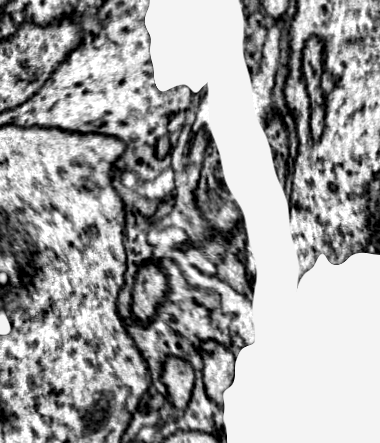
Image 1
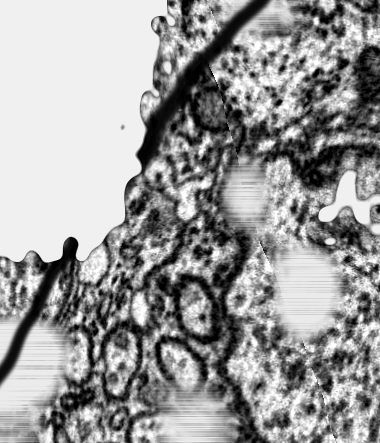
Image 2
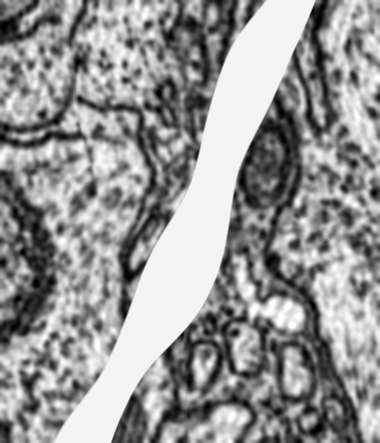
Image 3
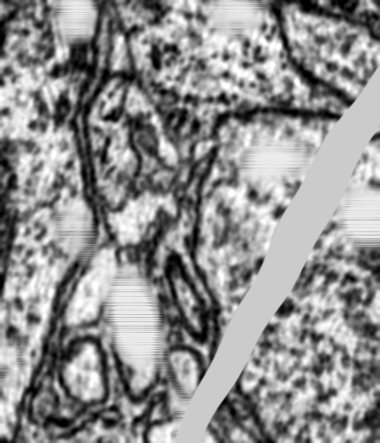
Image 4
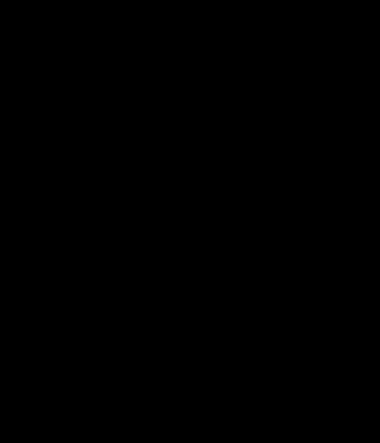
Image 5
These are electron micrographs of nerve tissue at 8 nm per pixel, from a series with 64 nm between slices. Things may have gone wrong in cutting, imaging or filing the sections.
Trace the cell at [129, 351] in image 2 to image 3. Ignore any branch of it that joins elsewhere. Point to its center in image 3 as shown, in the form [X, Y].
[243, 337]

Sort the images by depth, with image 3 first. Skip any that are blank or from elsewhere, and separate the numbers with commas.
3, 1, 4, 2

